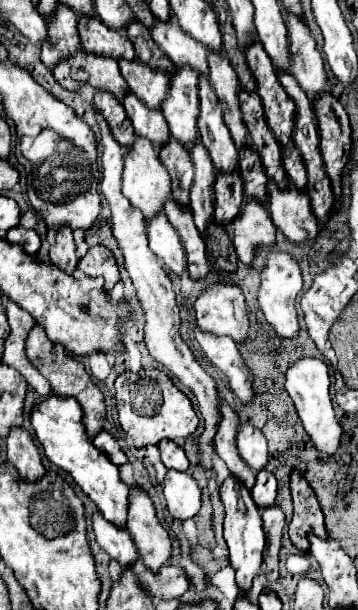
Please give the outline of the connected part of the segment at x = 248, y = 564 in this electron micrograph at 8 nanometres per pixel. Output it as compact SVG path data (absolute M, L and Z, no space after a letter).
M236 477L224 479L220 483L220 501L224 505L226 517L224 517L224 539L230 551L230 563L236 569L236 581L238 587L242 591L248 591L252 585L252 579L256 577L260 565L262 565L262 553L264 553L264 545L266 545L266 537L262 531L262 521L260 521L260 511L256 507L256 503L252 501L250 491L246 489L246 485L240 485L240 481L236 481Z

